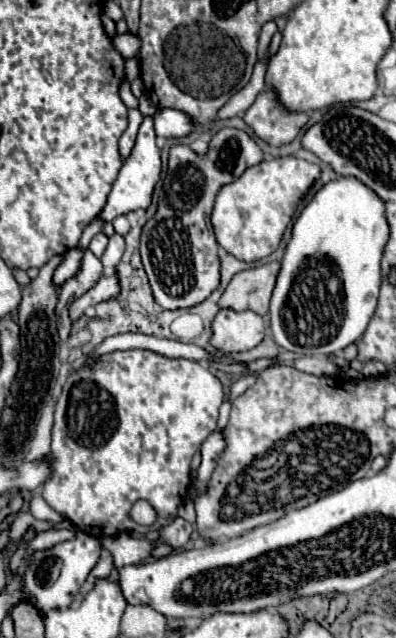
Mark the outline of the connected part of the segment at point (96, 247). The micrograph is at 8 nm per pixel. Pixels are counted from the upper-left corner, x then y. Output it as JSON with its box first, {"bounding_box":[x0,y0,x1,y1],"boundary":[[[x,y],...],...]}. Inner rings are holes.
{"bounding_box":[89,233,107,257],"boundary":[[[97,233],[97,235],[91,239],[89,249],[93,251],[93,255],[95,255],[95,257],[101,257],[101,255],[103,255],[103,251],[105,251],[105,247],[107,247],[107,237],[105,237],[103,233]]]}

